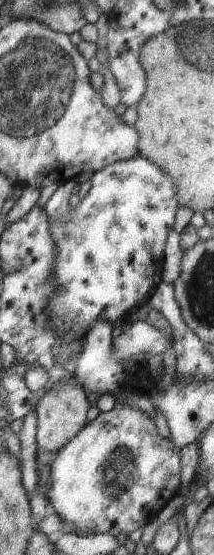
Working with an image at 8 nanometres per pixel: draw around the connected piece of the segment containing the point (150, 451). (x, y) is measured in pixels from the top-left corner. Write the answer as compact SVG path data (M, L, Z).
M116 404L115 407L110 411L100 412L98 416L86 424L59 452L56 452L55 456L51 460L49 465L51 474L49 475L49 511L57 513L57 516L65 522L65 524L71 524L77 532L93 532L93 530L99 534L111 534L118 535L123 534L130 535L133 530L137 528L143 528L152 518L157 518L159 512L167 506L169 500L173 496L182 490L181 478L179 472L181 472L181 451L171 440L159 435L159 431L155 427L155 423L149 417L143 414L143 411L133 408L129 405Z

